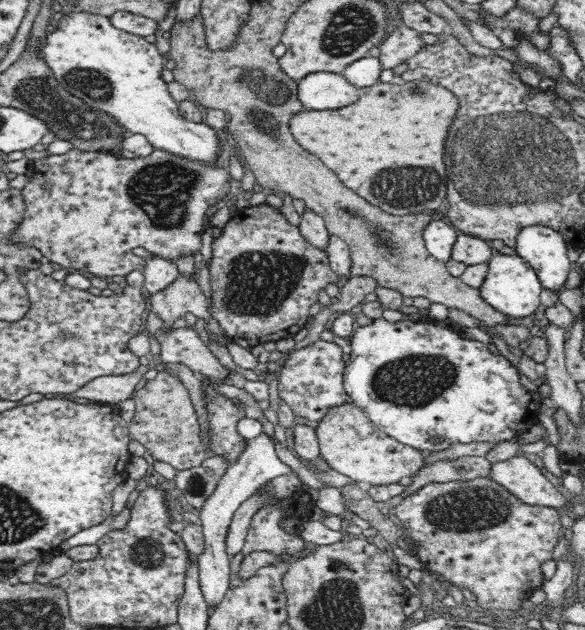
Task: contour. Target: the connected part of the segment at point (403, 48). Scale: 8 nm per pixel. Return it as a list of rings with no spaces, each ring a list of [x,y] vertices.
[[[403,24],[387,34],[386,40],[378,46],[380,53],[377,59],[382,69],[392,69],[414,56],[422,46],[425,45],[420,41],[420,33]]]

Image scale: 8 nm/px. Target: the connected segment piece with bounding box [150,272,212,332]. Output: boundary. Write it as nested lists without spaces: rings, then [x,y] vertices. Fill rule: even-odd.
[[[179,272],[177,278],[162,291],[156,292],[151,298],[151,310],[160,315],[164,320],[165,332],[171,330],[174,320],[183,317],[187,312],[191,312],[198,319],[202,318],[205,323],[209,323],[211,315],[204,292],[200,289],[198,282],[192,275],[185,275]]]

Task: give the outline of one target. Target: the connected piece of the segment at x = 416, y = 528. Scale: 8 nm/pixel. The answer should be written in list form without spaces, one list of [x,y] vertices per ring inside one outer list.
[[[488,477],[464,482],[427,484],[426,486],[415,490],[406,498],[403,498],[398,506],[391,508],[390,513],[394,514],[409,532],[409,536],[411,537],[417,552],[416,559],[422,562],[422,566],[431,572],[442,574],[446,580],[449,580],[460,589],[466,588],[466,590],[470,590],[470,592],[476,594],[476,603],[479,604],[484,613],[501,613],[518,610],[518,608],[520,608],[520,602],[530,598],[530,594],[535,590],[540,589],[540,584],[545,581],[544,578],[542,578],[542,571],[540,571],[541,564],[552,559],[552,552],[554,552],[554,547],[558,544],[558,537],[561,535],[561,530],[563,528],[563,515],[559,509],[524,504],[520,499],[517,499],[516,496],[510,494],[510,491],[507,491],[502,485],[494,482],[494,480]]]

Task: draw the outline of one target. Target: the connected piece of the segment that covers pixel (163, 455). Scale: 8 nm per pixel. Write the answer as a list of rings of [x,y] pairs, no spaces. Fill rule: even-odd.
[[[166,372],[158,373],[143,389],[133,394],[134,415],[128,424],[132,439],[150,452],[155,464],[172,465],[177,471],[200,466],[207,459],[196,410],[190,401],[188,389]]]

